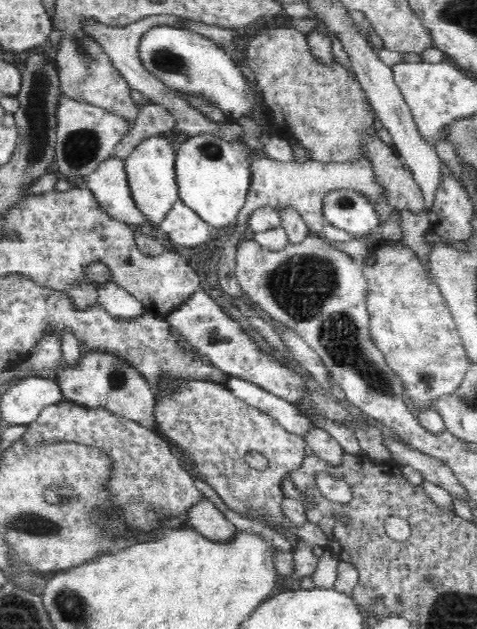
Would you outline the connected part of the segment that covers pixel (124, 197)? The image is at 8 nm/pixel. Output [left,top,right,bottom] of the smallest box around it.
[85,157,152,230]

